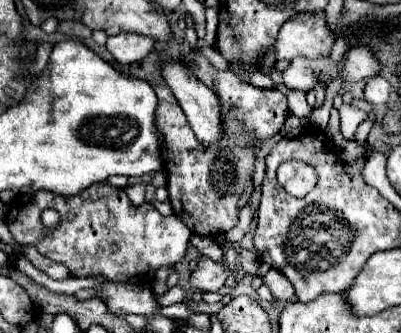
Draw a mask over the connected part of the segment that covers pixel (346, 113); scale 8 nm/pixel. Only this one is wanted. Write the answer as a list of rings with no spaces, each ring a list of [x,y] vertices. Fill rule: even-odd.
[[[343,104],[338,109],[338,112],[340,115],[341,136],[343,136],[345,140],[353,140],[357,126],[359,126],[363,120],[367,120],[367,112],[357,110],[357,107],[350,104]]]

